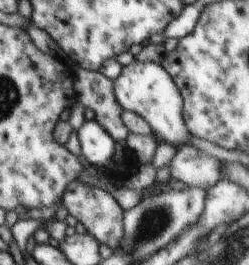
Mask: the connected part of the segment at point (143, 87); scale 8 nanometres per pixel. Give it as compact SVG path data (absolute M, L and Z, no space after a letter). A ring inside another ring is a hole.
M135 59L129 65L122 66L120 75L114 80L114 94L123 110L137 113L149 122L153 135L159 142L167 142L175 147L187 143L191 136L183 119L183 96L169 72L158 63L141 63Z

